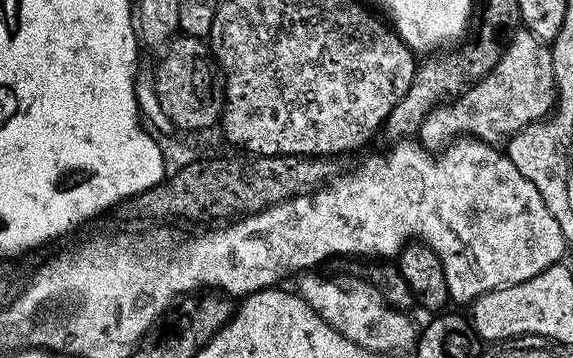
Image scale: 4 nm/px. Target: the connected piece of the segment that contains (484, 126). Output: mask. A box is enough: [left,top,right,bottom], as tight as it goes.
[419,28,557,152]

